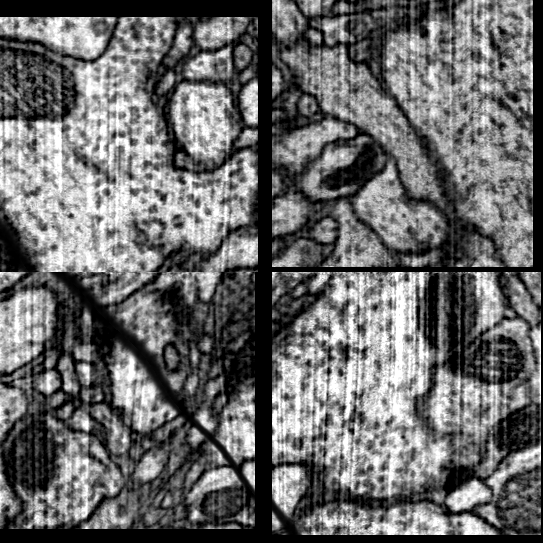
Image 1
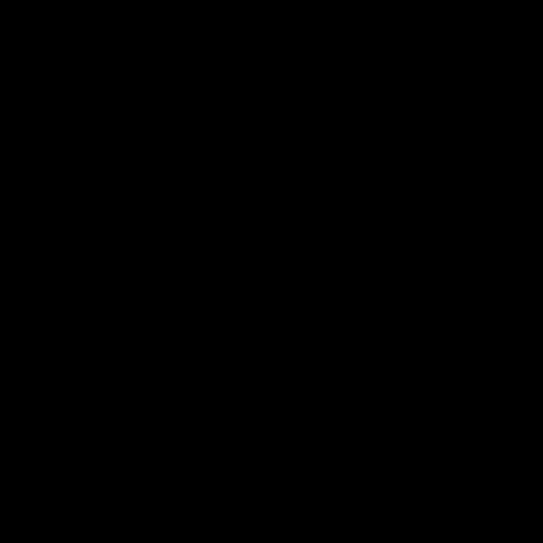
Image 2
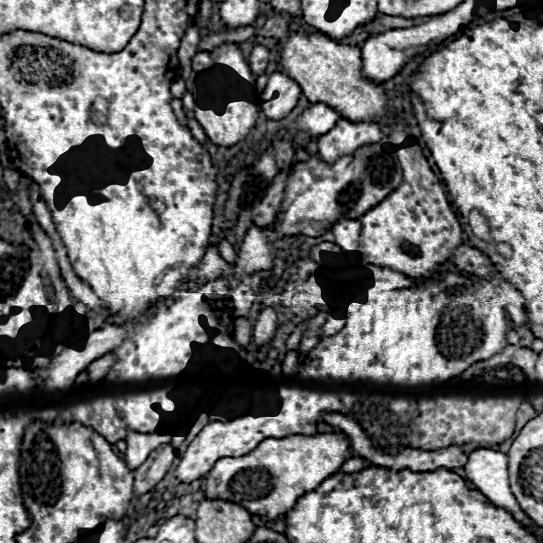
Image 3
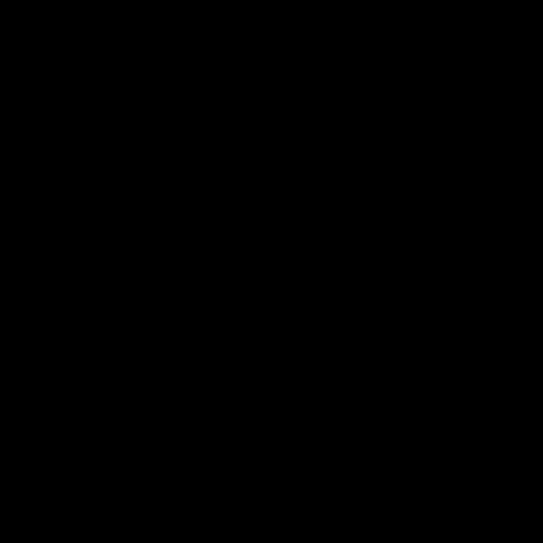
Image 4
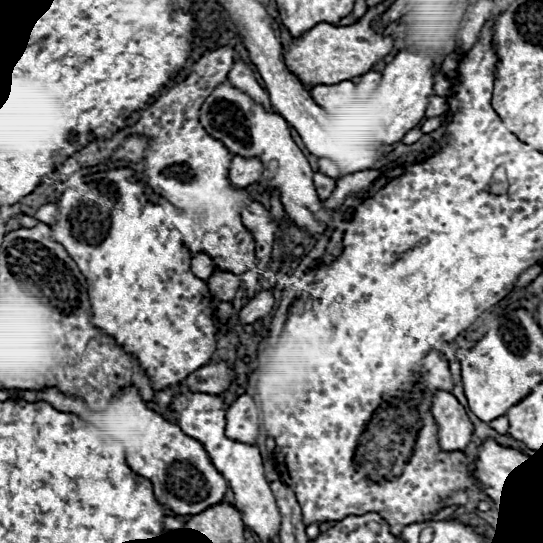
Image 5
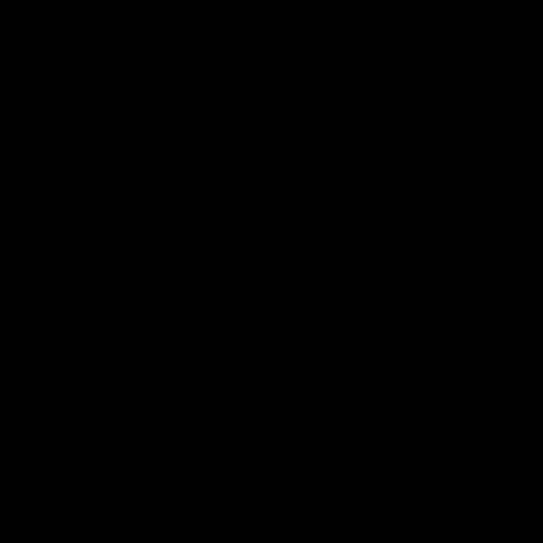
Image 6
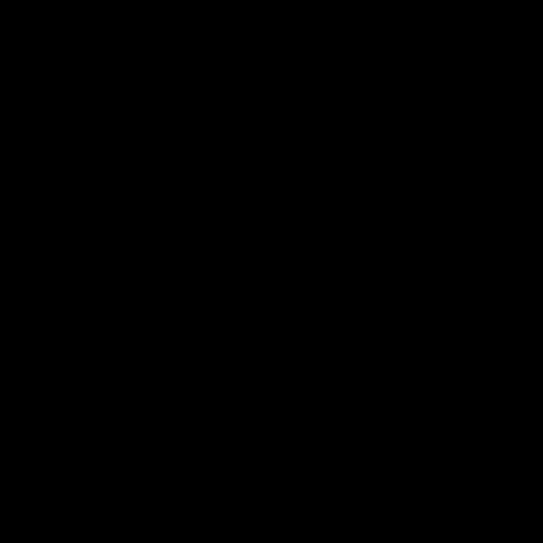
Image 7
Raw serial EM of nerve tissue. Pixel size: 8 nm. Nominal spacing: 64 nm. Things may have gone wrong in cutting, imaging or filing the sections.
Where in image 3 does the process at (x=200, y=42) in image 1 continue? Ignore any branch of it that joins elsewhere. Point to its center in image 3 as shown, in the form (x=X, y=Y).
(x=240, y=8)

